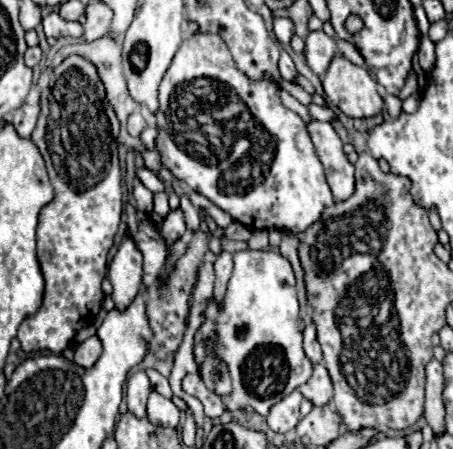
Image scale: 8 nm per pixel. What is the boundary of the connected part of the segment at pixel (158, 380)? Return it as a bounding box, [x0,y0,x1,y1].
[147,369,173,399]

